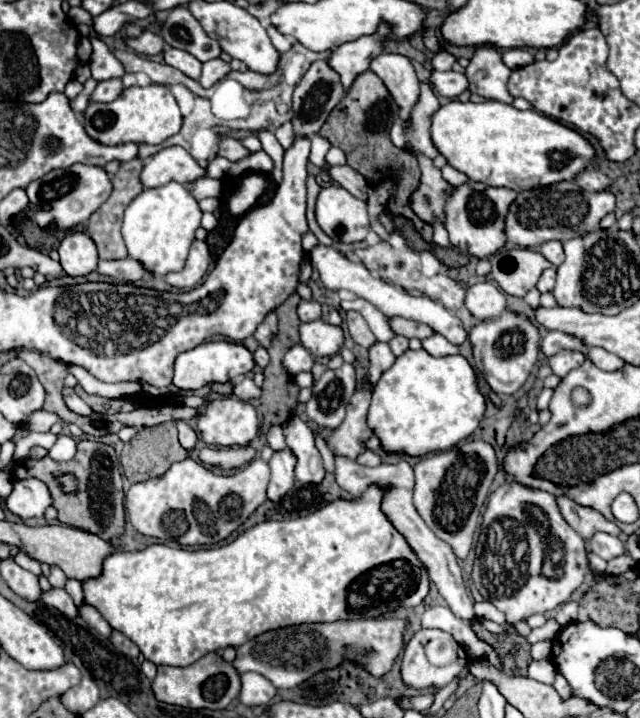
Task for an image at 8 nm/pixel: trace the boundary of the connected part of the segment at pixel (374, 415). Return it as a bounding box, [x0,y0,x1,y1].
[367,348,485,456]

